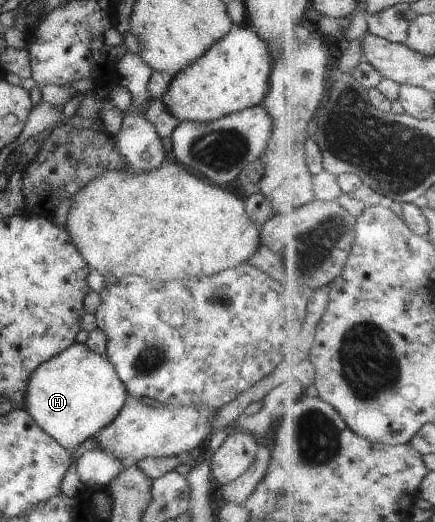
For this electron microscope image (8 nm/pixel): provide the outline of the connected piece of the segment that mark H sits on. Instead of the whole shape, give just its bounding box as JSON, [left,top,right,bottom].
[21,341,129,450]

